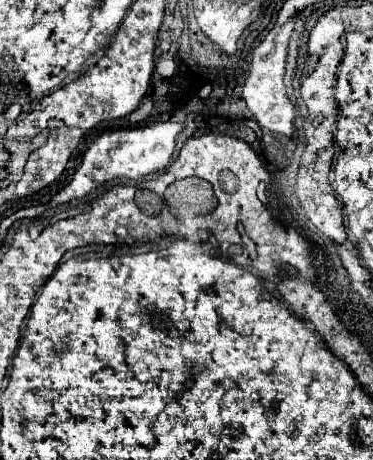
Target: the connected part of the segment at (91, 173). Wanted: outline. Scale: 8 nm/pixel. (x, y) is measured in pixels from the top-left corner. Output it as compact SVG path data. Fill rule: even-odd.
M154 122L144 128L128 128L128 130L114 130L104 132L98 136L92 146L86 150L80 166L76 169L72 181L56 194L50 201L50 208L80 199L110 180L138 180L146 174L164 170L174 154L176 134L182 130L180 124L174 122Z

